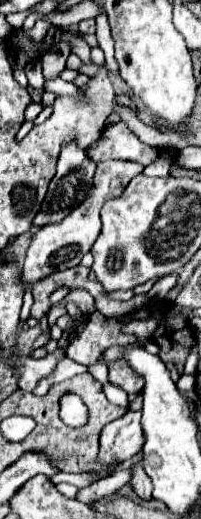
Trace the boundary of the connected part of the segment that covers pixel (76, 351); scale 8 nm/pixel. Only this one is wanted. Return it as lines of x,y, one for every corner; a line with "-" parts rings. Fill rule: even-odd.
99,311
87,315
83,331
67,347
67,357
71,357
73,361
85,367
91,367
101,359
107,347
137,341
135,335
123,333
121,325
123,325
121,321
111,321

